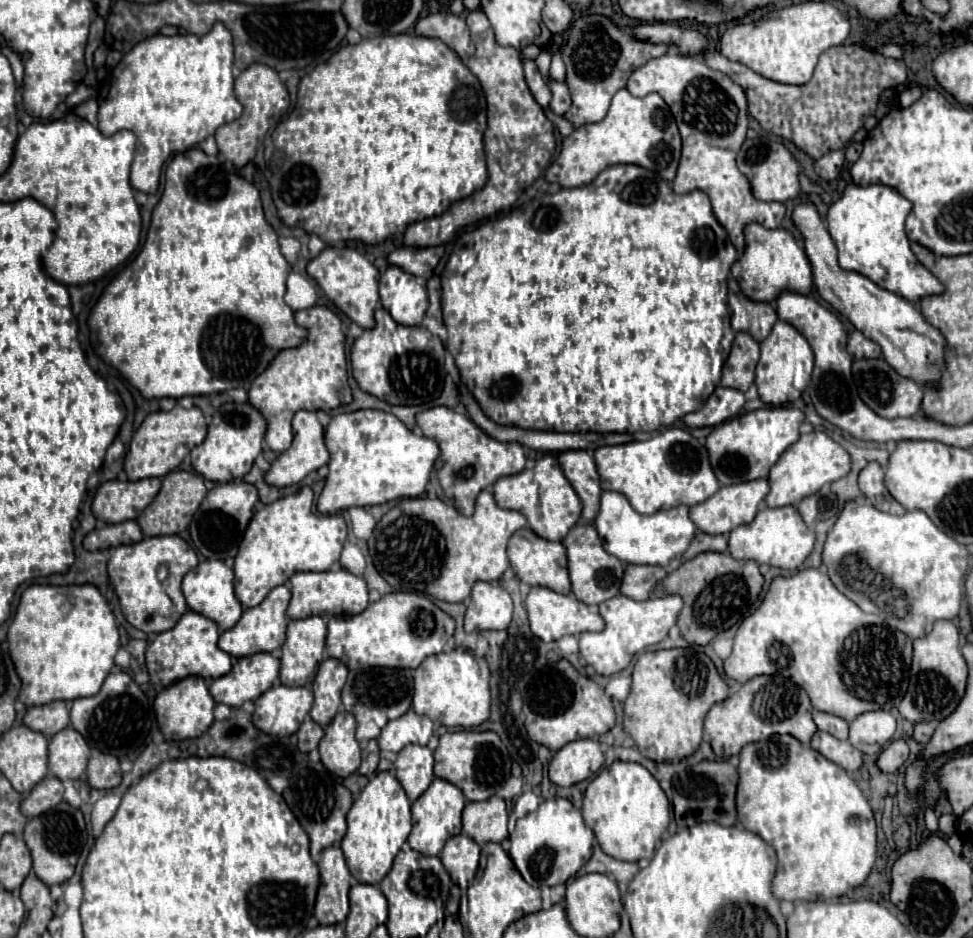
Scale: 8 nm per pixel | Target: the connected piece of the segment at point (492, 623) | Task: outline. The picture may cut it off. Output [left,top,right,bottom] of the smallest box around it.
[465,582,513,632]

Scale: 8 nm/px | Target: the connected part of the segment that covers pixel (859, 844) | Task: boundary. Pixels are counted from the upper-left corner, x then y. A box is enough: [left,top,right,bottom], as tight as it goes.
[737,736,877,902]

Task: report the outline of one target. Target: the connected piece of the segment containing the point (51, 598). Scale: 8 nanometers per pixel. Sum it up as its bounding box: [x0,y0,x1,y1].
[7,584,121,706]

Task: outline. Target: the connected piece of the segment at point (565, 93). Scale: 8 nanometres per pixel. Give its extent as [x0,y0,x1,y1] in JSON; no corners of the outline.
[547,78,571,116]

